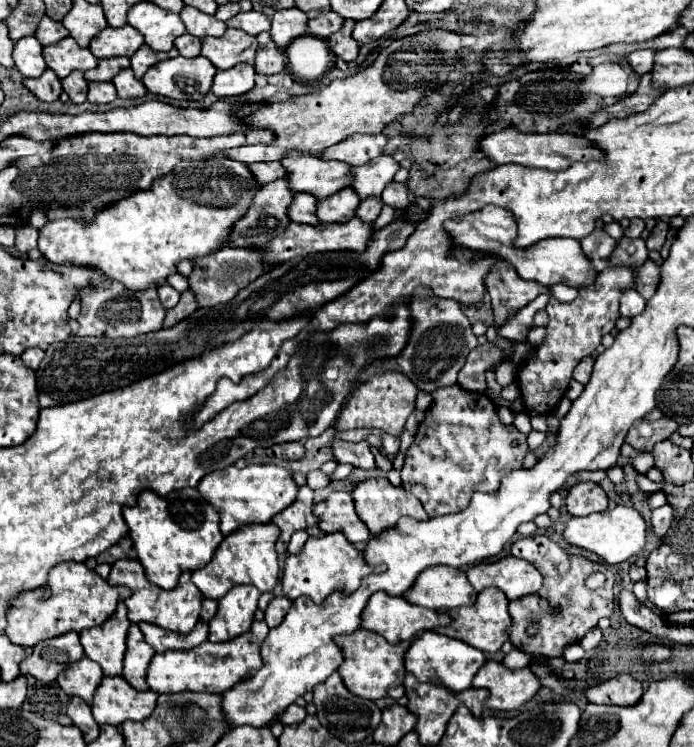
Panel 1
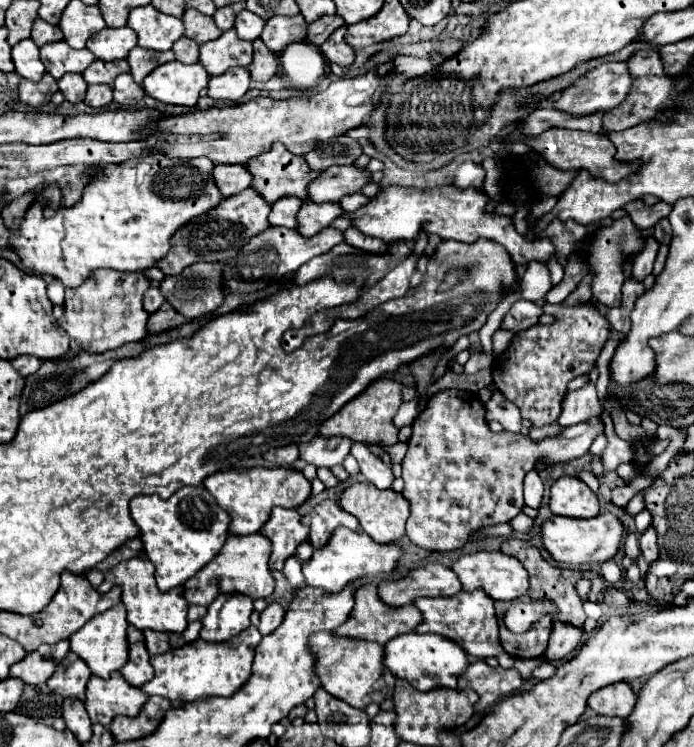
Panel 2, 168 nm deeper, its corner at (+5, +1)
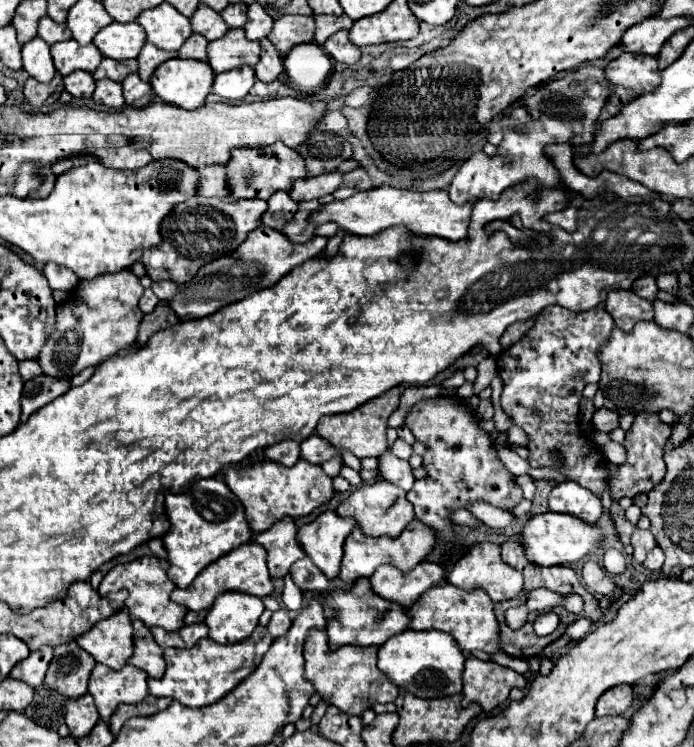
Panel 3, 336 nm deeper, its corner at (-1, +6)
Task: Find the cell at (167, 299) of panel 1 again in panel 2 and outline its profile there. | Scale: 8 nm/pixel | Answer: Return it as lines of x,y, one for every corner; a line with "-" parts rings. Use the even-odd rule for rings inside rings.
150,287
150,289
146,291
146,297
142,297
142,305
144,305
144,309
146,309
148,313
158,311
158,307
160,307
162,303
164,303
164,297
162,297
162,293
160,293
158,287

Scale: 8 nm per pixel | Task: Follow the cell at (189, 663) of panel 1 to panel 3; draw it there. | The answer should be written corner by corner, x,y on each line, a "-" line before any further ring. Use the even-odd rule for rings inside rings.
258,624
256,632
252,632
248,640
240,640
236,644
216,644
214,640
204,638
188,650
168,648
164,650
166,672
160,680
148,678
148,692
152,696
174,698
180,704
186,704
190,708
202,708
214,704
230,690
234,690
248,674
254,672
254,668
260,664
262,656
270,648
270,644
272,644
270,632
266,630
266,626

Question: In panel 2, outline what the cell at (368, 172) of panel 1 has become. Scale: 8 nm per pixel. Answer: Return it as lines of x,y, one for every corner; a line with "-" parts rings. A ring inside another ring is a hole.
354,165
348,167
330,167
322,171
316,181
308,185
308,201
324,203
334,201
338,203
344,195
352,195
360,191
370,181
364,169
356,169

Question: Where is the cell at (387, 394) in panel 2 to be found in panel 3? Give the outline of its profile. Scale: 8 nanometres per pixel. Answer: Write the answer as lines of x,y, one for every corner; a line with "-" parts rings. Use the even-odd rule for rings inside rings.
396,386
396,388
390,388
388,392
384,392
384,396
378,396
376,400
362,404
354,412
340,414
340,416
324,416
324,420
320,420
320,424
316,428
316,434
330,440
338,448
350,450
358,458
364,458
364,456
376,458
376,456
380,456
382,452
388,450
388,440
386,440
388,418
398,408
400,394
402,394
402,386

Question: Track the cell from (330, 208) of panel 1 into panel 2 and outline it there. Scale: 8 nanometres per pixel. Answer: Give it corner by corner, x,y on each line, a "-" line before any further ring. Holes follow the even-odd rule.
304,201
300,211
298,211
296,231
302,237
314,237
320,229
330,227
330,223
340,213
342,213
342,209
336,203
310,203
310,201

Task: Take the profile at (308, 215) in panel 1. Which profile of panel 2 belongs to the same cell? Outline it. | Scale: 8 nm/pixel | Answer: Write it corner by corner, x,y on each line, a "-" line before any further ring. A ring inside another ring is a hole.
282,197
282,199
278,199
272,205
272,211
270,211
270,217
268,217
270,225
294,229
296,227
296,213
298,213
300,205
302,205
302,201
296,199
296,197

